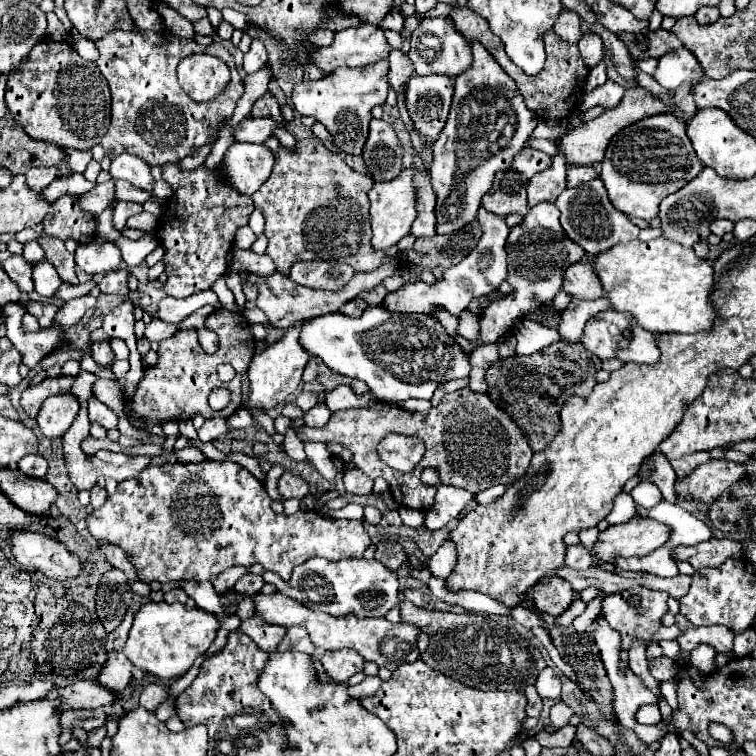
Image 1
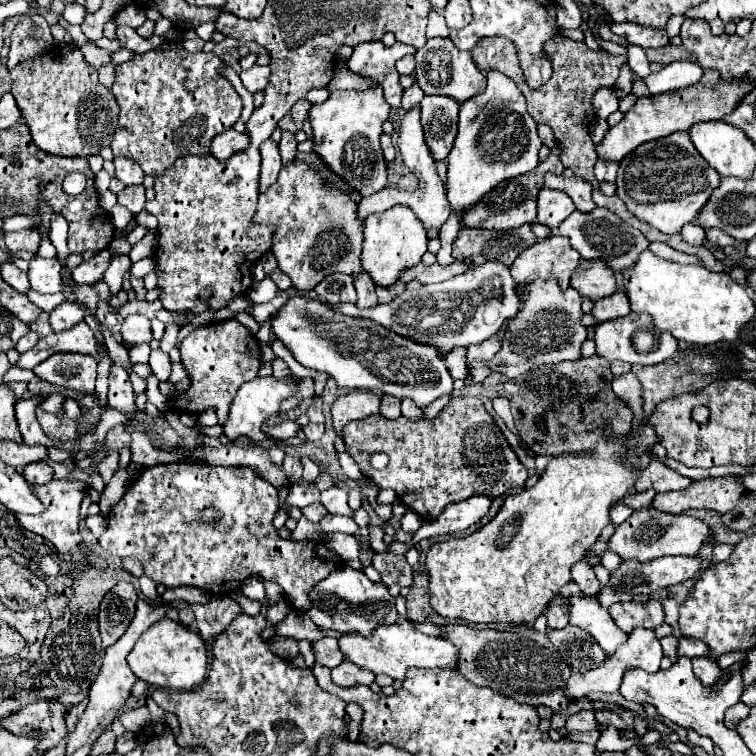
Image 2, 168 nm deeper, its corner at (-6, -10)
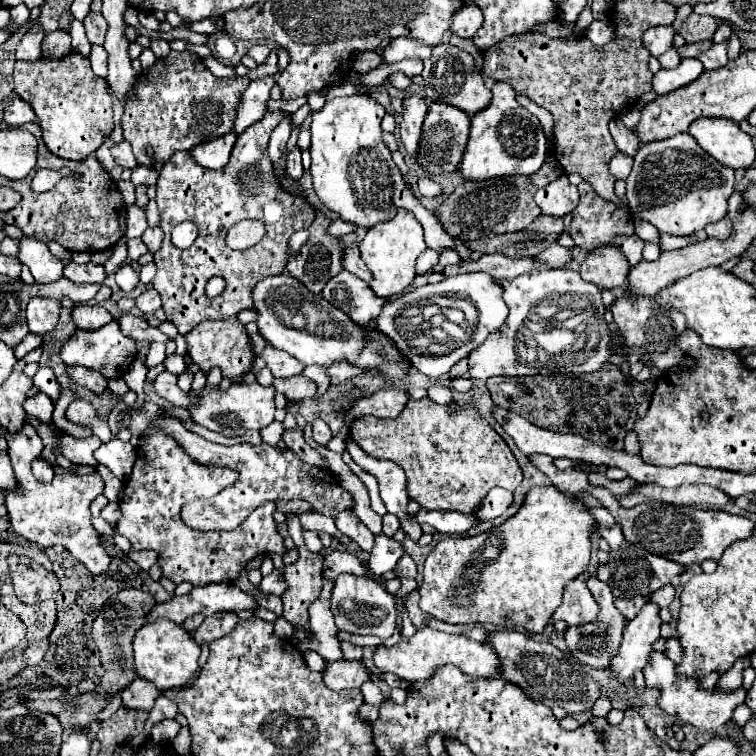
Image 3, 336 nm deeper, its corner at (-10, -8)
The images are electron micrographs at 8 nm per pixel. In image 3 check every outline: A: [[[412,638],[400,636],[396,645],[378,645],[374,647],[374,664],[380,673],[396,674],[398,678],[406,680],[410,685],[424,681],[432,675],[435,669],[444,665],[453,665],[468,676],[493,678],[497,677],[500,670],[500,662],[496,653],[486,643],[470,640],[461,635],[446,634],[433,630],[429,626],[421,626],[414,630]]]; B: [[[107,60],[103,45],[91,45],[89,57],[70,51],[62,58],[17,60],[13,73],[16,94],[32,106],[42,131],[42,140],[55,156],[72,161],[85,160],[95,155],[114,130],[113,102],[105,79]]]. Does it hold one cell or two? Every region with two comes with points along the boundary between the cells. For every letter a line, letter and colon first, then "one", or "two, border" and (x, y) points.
A: one
B: two, border (89, 57), (88, 61), (91, 69), (99, 77), (104, 78)

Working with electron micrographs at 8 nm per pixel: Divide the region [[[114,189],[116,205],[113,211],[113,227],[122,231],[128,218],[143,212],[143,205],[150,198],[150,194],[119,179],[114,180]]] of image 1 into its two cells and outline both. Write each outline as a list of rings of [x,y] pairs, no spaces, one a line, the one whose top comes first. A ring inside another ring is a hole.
[[[114,180],[115,189],[115,201],[125,201],[125,202],[137,202],[145,204],[146,200],[150,198],[150,194],[136,188],[136,186],[131,185],[129,182],[123,180]]]
[[[116,201],[113,211],[113,227],[118,231],[122,231],[128,218],[140,212],[143,212],[143,204],[141,203]]]

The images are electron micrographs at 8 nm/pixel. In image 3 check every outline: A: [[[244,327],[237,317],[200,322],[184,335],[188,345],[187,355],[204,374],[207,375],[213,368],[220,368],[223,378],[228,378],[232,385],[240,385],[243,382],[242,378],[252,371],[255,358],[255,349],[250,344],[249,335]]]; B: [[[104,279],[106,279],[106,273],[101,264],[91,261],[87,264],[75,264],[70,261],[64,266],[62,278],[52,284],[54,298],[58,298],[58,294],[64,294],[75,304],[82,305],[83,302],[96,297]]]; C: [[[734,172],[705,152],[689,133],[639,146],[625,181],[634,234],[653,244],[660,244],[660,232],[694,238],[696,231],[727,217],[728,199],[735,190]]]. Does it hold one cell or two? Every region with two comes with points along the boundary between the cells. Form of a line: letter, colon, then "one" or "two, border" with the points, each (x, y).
A: one
B: two, border (63, 276), (65, 275), (75, 282), (96, 282), (99, 285)
C: two, border (633, 218), (639, 217), (644, 219), (652, 223), (660, 231)

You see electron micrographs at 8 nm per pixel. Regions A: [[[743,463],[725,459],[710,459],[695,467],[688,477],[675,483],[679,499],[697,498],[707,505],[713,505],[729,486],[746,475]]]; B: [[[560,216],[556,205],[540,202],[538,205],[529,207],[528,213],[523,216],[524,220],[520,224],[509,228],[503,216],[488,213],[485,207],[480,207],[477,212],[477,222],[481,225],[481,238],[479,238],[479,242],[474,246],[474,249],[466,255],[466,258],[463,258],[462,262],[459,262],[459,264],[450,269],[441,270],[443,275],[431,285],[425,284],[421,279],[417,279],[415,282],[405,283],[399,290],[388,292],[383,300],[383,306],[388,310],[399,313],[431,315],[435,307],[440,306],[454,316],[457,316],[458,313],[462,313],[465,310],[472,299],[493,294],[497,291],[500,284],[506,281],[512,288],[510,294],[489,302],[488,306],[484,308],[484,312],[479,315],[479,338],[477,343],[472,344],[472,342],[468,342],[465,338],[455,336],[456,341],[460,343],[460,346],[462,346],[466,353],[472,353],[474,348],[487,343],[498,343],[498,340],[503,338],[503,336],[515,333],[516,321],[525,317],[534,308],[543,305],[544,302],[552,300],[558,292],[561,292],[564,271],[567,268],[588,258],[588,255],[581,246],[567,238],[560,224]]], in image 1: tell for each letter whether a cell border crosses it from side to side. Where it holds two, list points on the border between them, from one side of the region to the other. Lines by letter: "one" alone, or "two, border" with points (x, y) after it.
A: one
B: two, border (510, 228), (504, 246), (506, 253), (506, 280)

